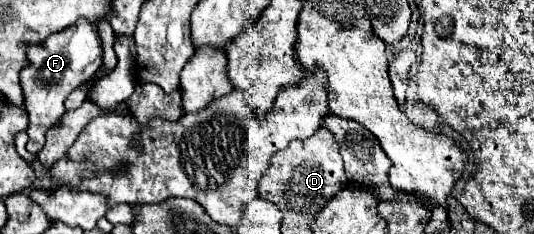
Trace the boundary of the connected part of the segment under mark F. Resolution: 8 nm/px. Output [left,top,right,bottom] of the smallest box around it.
[21,18,103,154]

